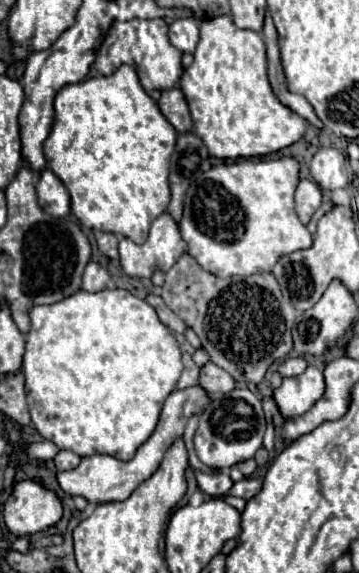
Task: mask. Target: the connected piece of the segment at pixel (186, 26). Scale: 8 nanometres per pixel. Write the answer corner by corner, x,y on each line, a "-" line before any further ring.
175,19
169,27
169,41
181,53
193,53
199,41
199,25
193,19

